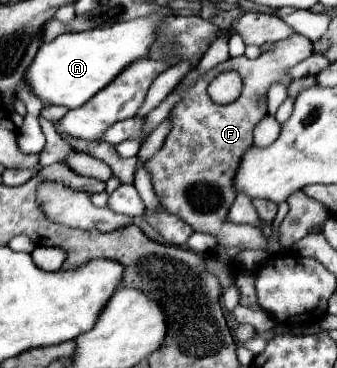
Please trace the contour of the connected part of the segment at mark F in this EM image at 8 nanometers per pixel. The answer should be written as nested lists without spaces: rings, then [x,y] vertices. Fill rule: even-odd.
[[[291,35],[275,45],[273,51],[261,53],[257,59],[235,57],[227,59],[203,77],[199,77],[181,95],[177,107],[171,109],[171,131],[155,157],[145,163],[153,177],[153,191],[161,205],[189,223],[195,231],[209,233],[221,247],[267,250],[267,238],[253,225],[237,225],[227,221],[227,213],[236,198],[233,180],[243,154],[253,144],[255,125],[267,115],[267,91],[273,83],[289,85],[289,69],[313,53],[313,43],[303,35]],[[239,69],[243,77],[243,93],[237,101],[217,105],[207,95],[207,85],[223,71]],[[201,185],[201,187],[195,187]]]

